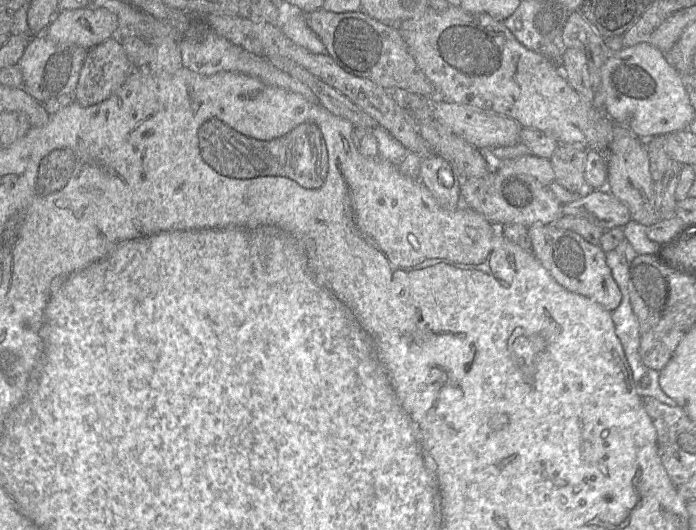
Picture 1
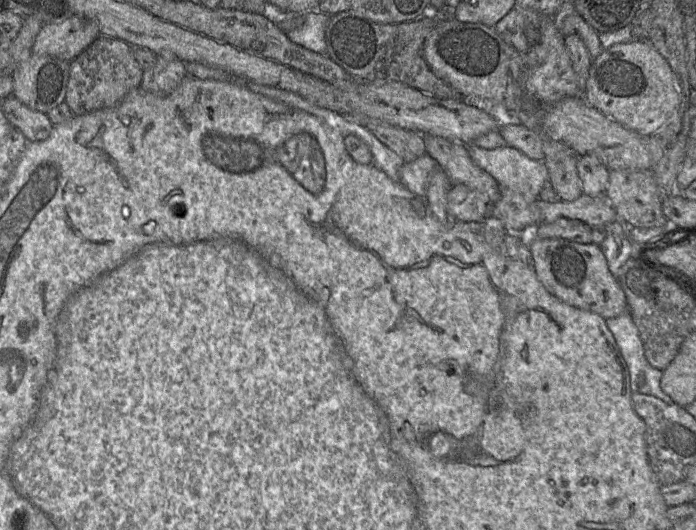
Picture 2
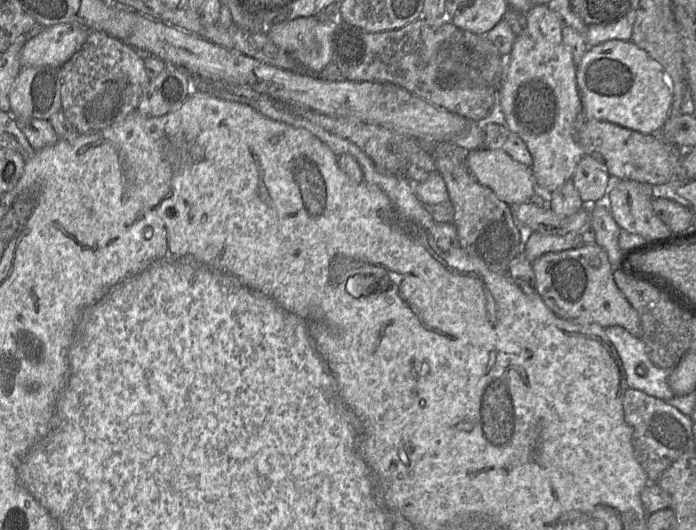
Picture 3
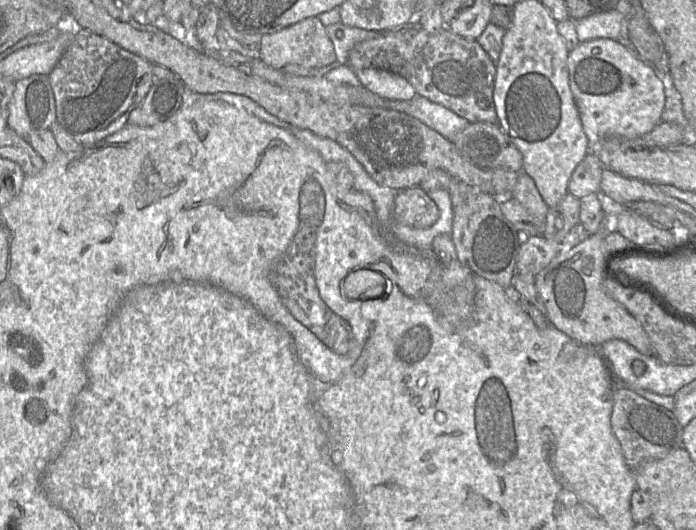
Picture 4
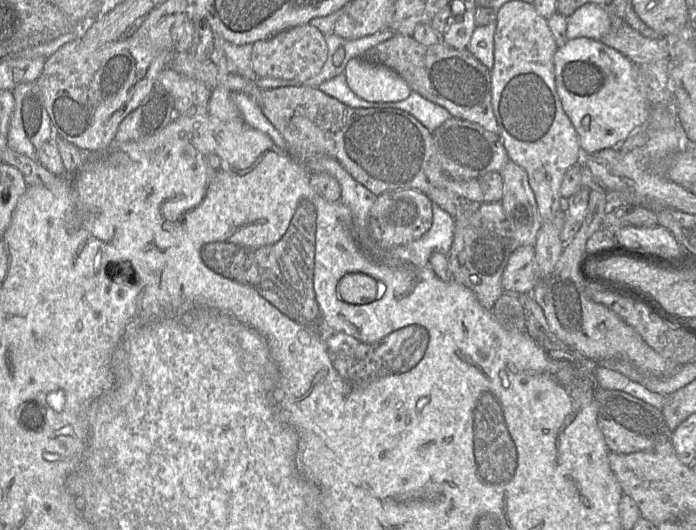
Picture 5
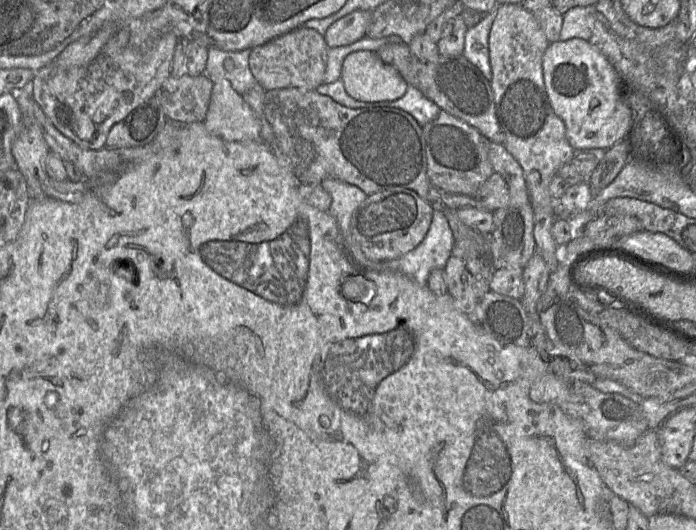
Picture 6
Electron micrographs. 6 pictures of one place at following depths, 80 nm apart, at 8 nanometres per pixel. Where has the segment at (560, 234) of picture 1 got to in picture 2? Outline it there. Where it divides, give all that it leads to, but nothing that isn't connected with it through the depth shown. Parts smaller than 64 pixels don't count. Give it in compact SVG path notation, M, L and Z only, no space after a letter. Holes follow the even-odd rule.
M535 238L530 245L533 267L544 287L573 307L600 315L605 320L628 311L624 290L611 273L599 245L581 244L560 238Z

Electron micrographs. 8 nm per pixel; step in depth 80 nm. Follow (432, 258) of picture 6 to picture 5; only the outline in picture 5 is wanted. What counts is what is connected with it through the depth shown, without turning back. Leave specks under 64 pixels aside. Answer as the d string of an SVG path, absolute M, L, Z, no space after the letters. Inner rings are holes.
M432 203L432 210L432 225L421 238L390 250L394 259L375 259L391 264L408 261L415 268L424 268L434 253L448 255L454 240L454 219L436 203Z

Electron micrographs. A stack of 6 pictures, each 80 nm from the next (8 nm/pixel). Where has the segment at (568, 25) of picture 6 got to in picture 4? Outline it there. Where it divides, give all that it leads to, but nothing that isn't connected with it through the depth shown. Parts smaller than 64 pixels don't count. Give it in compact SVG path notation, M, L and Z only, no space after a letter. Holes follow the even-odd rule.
M618 11L597 13L574 20L580 42L595 39L618 40L625 16Z

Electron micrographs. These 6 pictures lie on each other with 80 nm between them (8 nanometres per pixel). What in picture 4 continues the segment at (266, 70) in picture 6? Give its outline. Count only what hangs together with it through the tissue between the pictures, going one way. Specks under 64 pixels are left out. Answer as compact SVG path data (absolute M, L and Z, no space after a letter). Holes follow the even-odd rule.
M310 17L275 33L262 35L259 59L268 66L281 70L288 64L298 64L305 68L324 66L332 63L335 56L325 27L317 17Z

